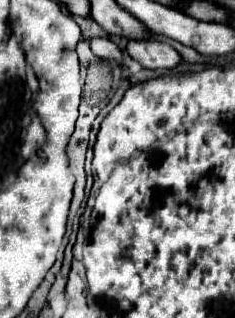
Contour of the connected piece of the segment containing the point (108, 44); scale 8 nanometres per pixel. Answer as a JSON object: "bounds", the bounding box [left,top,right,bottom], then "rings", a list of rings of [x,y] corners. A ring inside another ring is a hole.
{"bounds":[90,37,128,63],"rings":[[[102,37],[102,39],[90,39],[90,45],[92,45],[92,51],[98,53],[100,57],[114,57],[116,63],[124,63],[124,59],[128,57],[126,51],[120,51],[116,43],[112,43],[110,39]]]}

